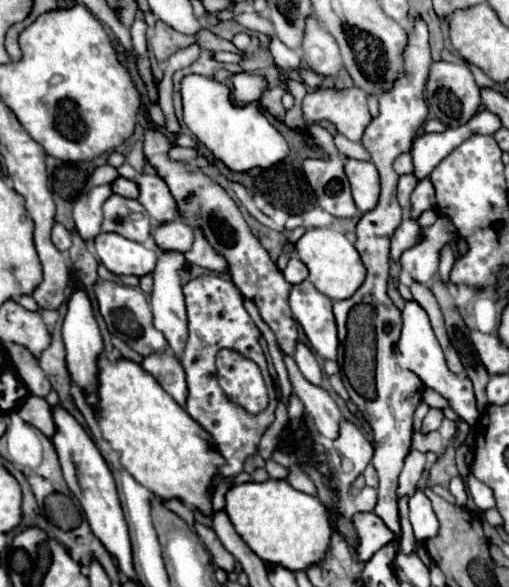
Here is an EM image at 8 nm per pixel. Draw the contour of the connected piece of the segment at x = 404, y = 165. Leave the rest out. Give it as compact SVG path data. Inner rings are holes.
M402 153L402 155L396 157L396 161L394 161L394 171L396 171L398 175L412 173L412 157L410 157L410 153Z

